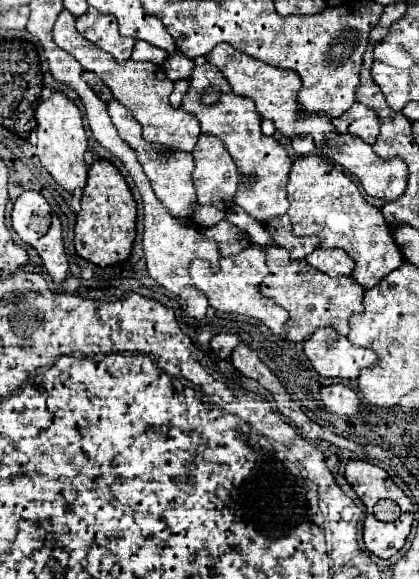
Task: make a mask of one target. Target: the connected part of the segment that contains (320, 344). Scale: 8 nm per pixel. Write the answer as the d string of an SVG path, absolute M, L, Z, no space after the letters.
M318 328L310 340L304 342L304 354L312 362L314 370L324 378L342 378L342 380L356 380L362 368L374 366L378 356L368 348L358 348L348 342L346 336L340 336L332 328Z

